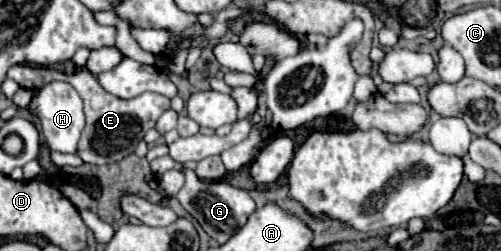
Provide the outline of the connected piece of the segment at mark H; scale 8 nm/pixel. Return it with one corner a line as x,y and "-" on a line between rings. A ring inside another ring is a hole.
51,81
43,89
35,91
35,99
31,101
31,107
39,115
41,131
45,135
45,143
51,151
59,153
77,153
77,141
85,127
85,115
83,115
83,101
75,89
63,81

